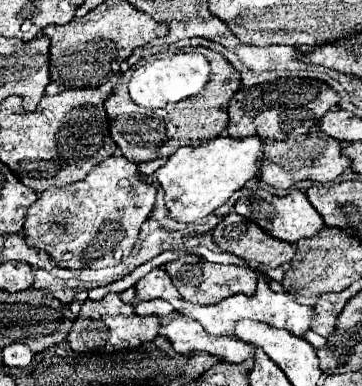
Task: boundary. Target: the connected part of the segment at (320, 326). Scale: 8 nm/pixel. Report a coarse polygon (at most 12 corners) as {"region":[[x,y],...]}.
{"region":[[314,298],[312,330],[330,336],[336,324],[328,302]]}

